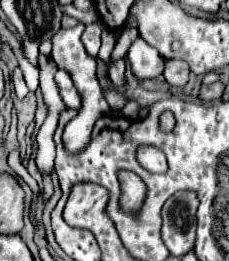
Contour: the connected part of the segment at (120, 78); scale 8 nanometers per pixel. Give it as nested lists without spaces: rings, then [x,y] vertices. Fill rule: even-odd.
[[[124,59],[110,63],[110,79],[112,79],[112,83],[114,83],[116,87],[126,87],[124,71],[126,71],[126,63],[124,63]]]

